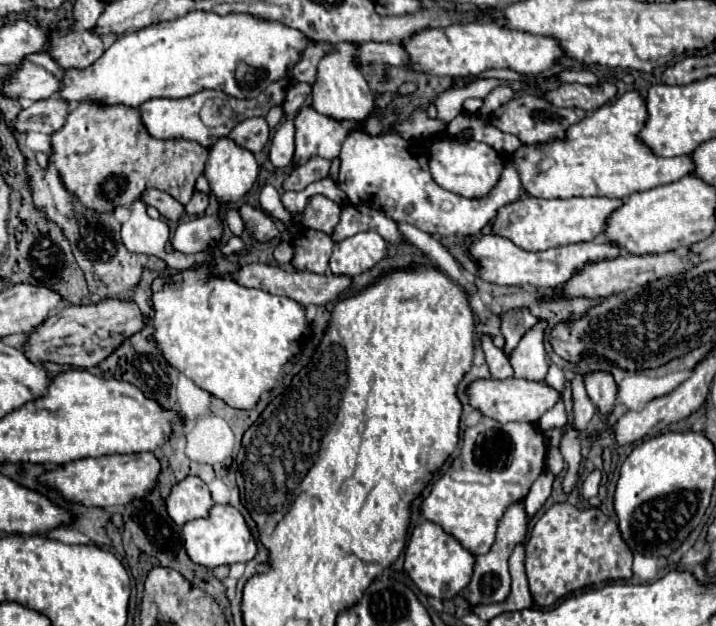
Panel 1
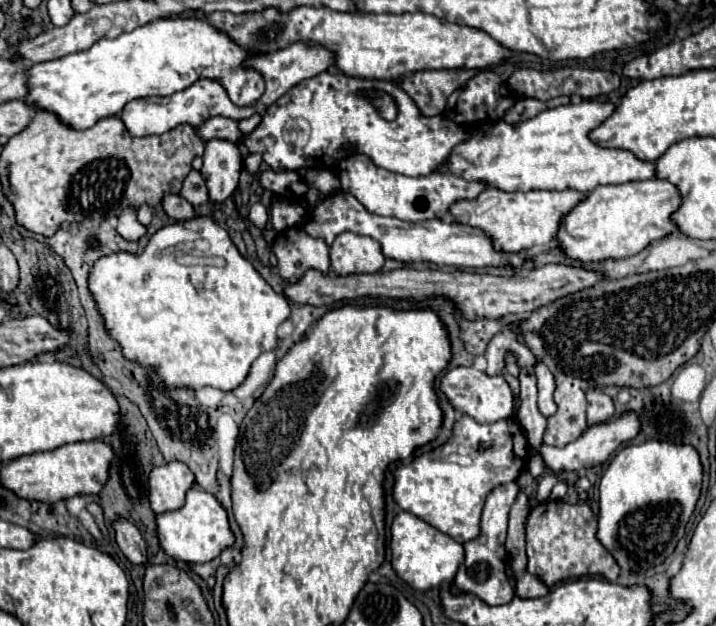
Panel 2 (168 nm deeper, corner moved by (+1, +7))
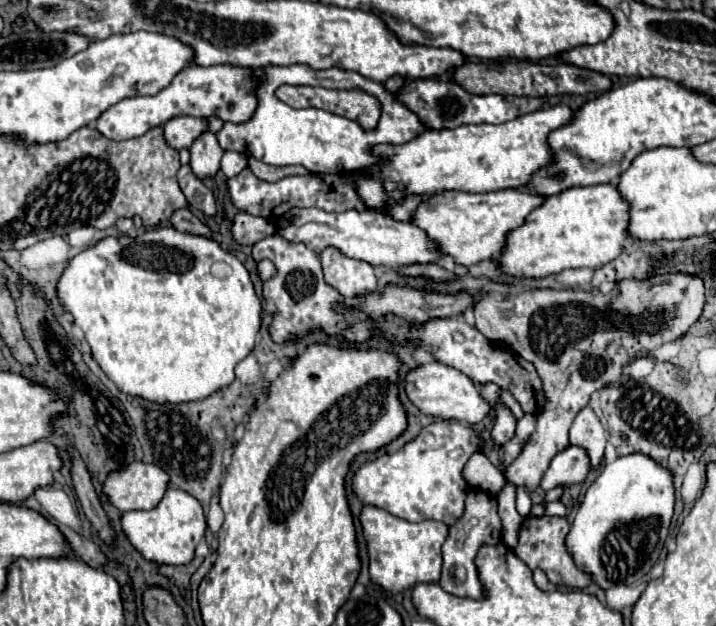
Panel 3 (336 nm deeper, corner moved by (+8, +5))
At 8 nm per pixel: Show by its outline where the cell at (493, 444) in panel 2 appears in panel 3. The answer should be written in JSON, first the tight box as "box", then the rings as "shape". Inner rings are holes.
{"box":[352,421,480,525],"shape":[[[434,421],[398,451],[384,453],[360,465],[352,475],[352,491],[364,505],[380,507],[406,521],[434,519],[454,525],[464,511],[468,493],[462,467],[478,449],[480,439],[470,425],[460,421]]]}

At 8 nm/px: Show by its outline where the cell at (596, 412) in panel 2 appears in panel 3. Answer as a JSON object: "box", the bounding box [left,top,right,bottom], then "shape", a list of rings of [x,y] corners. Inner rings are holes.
{"box":[570,407,608,469],"shape":[[[584,407],[576,415],[576,419],[570,427],[570,445],[584,447],[584,451],[588,451],[592,469],[596,469],[600,465],[600,461],[604,459],[606,441],[608,441],[608,435],[602,427],[602,421],[590,407]]]}

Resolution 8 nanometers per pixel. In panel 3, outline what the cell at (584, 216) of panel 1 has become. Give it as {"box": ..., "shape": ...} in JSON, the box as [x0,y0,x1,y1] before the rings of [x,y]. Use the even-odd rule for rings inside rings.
{"box":[410,191,544,265],"shape":[[[442,191],[422,201],[410,223],[420,227],[438,247],[440,255],[452,257],[460,265],[474,265],[484,259],[494,259],[506,241],[506,233],[524,223],[526,215],[544,199],[528,191],[492,191],[492,193],[464,193]]]}

